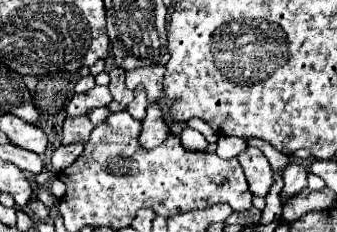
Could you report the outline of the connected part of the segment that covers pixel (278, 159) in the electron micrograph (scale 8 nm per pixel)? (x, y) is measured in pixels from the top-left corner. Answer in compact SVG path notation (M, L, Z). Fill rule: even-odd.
M253 138L253 140L249 140L249 144L255 146L255 148L259 148L259 150L267 156L267 160L271 162L271 168L273 168L275 172L283 172L283 168L289 166L289 162L291 162L291 156L287 156L287 154L275 150L275 148L273 148L269 142L265 142L265 140Z

